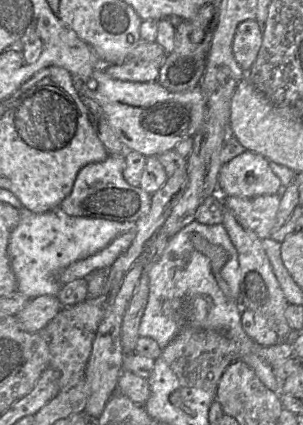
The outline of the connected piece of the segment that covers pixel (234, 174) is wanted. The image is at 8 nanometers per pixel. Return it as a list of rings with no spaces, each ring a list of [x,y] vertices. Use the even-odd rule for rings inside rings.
[[[249,150],[222,164],[218,174],[217,192],[222,196],[255,197],[280,194],[282,189],[269,160]]]

